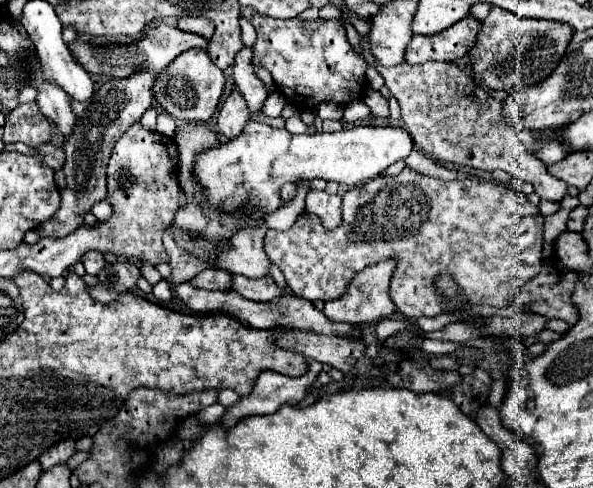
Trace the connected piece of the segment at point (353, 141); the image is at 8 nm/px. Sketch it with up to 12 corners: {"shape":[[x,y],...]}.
{"shape":[[249,119],[195,157],[209,207],[257,221],[285,183],[359,187],[411,135],[353,127],[293,135]]}

